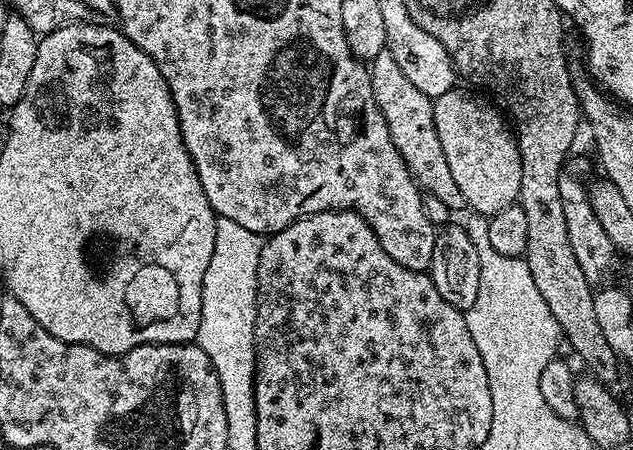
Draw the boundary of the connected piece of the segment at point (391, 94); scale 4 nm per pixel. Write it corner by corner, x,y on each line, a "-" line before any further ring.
387,49
381,50
369,63
373,95
377,99
377,107
385,117
389,127
391,141
397,147
401,159
407,164
407,170
417,175
419,188
432,193
448,205
452,211
464,208
464,199
452,172
449,171
449,162
445,159
444,148
437,137
434,126
434,100
425,95
425,91
417,91
409,79
397,67
393,55

